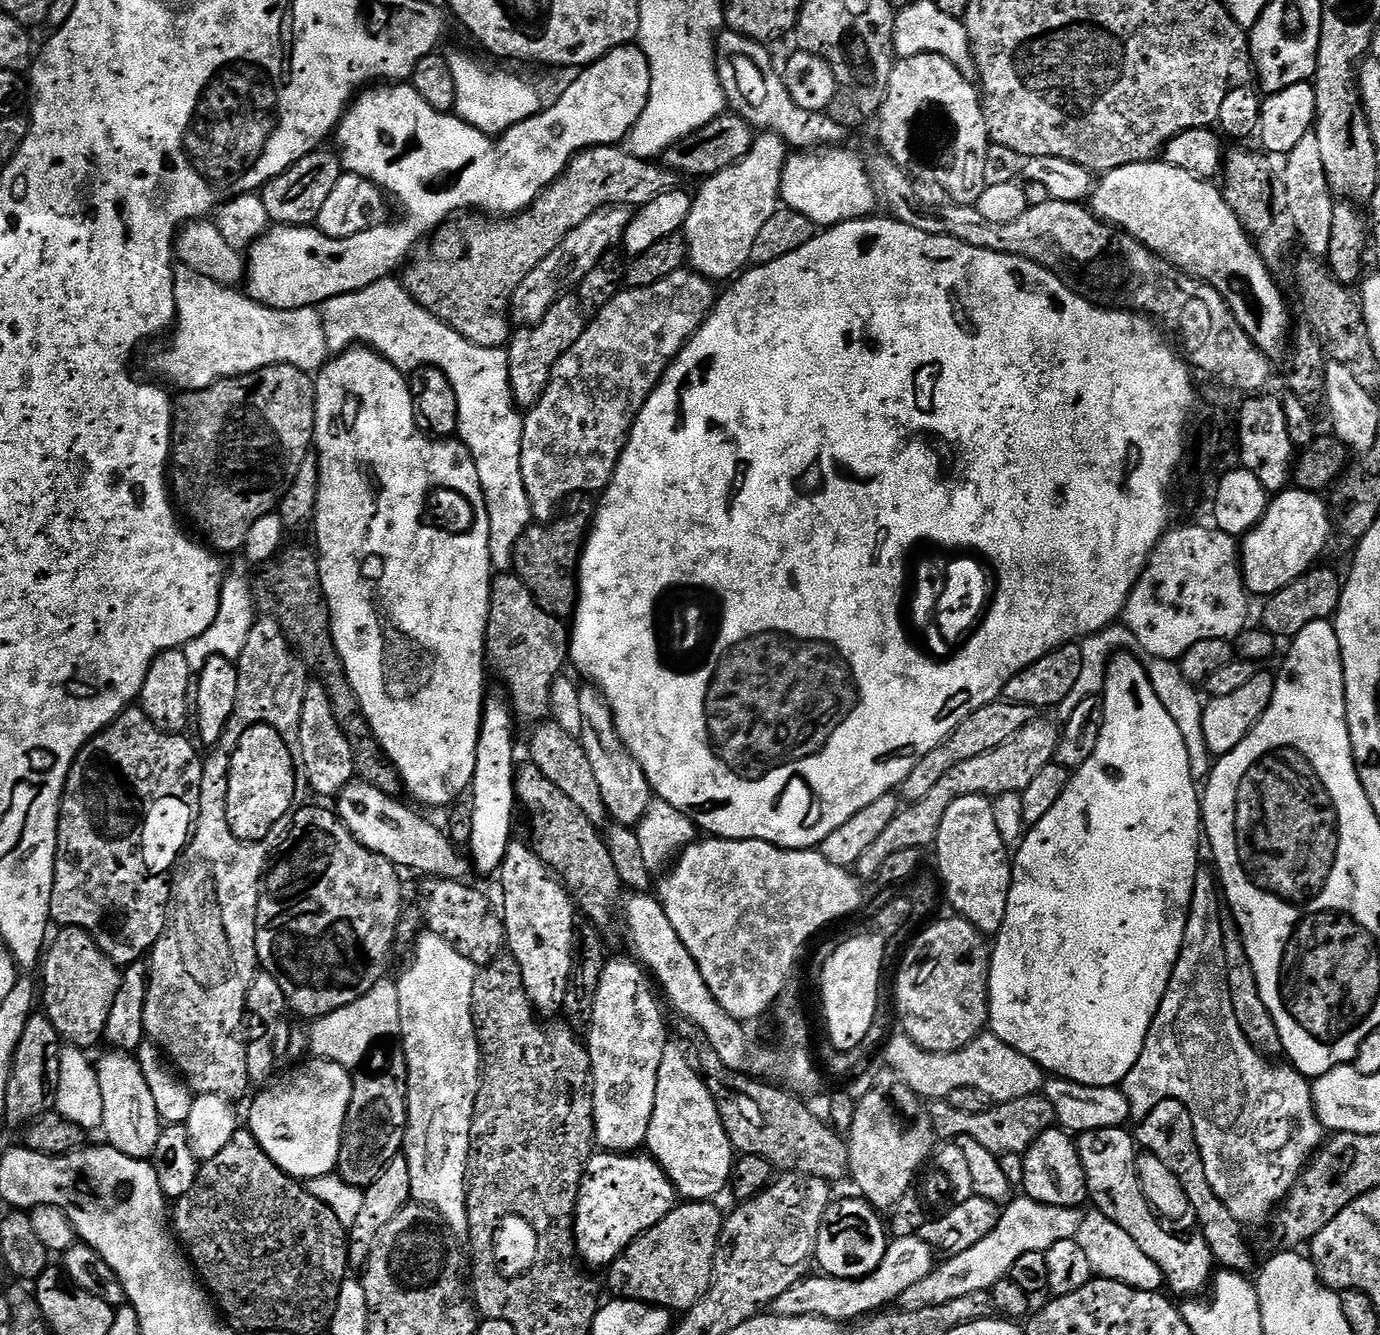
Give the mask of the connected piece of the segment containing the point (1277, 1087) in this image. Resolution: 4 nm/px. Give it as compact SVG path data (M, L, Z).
M1200 870L1196 873L1196 881L1192 891L1192 905L1188 911L1186 934L1180 947L1180 957L1176 960L1172 977L1166 986L1166 994L1158 1006L1158 1014L1154 1014L1154 1022L1146 1034L1146 1042L1144 1043L1142 1054L1138 1058L1138 1062L1134 1062L1130 1074L1126 1074L1122 1091L1125 1098L1128 1099L1129 1117L1136 1122L1144 1120L1146 1114L1150 1110L1154 1110L1154 1106L1158 1106L1158 1102L1163 1100L1181 1100L1188 1107L1190 1114L1194 1118L1194 1134L1200 1147L1202 1162L1206 1166L1206 1178L1210 1178L1210 1186L1214 1190L1214 1194L1226 1206L1226 1210L1230 1210L1230 1214L1234 1214L1237 1225L1260 1224L1264 1219L1265 1223L1275 1213L1278 1205L1287 1198L1290 1189L1299 1181L1301 1172L1308 1167L1312 1157L1316 1155L1318 1149L1323 1145L1326 1139L1326 1131L1316 1116L1315 1104L1312 1101L1312 1085L1309 1077L1297 1072L1291 1066L1279 1068L1276 1062L1269 1062L1260 1053L1256 1052L1254 1046L1247 1041L1241 1027L1238 1026L1227 988L1226 956L1223 953L1223 934L1220 926L1220 919L1222 917L1220 904L1222 908L1222 898L1218 893L1217 877L1211 871L1209 871L1210 873L1204 871Z

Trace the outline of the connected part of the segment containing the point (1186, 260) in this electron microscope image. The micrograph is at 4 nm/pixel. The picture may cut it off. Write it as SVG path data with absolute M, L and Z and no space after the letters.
M1156 160L1141 164L1118 166L1103 173L1095 181L1090 197L1092 213L1100 220L1106 220L1115 228L1121 228L1135 240L1142 241L1152 252L1157 252L1164 260L1169 260L1180 271L1188 273L1196 280L1209 284L1228 304L1238 326L1246 330L1248 337L1258 346L1258 350L1269 360L1279 361L1280 355L1290 348L1290 328L1288 332L1288 304L1280 293L1277 277L1265 266L1255 244L1238 222L1234 210L1224 201L1223 191L1215 183L1200 180L1186 170Z

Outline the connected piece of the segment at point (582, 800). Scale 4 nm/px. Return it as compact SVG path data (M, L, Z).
M553 720L537 723L530 738L530 762L538 766L538 770L546 775L546 778L557 786L558 790L573 802L582 814L590 819L592 825L603 827L603 823L609 821L608 811L602 799L602 790L599 789L595 779L594 770L591 767L590 758L586 757L585 748L582 747L577 737L567 734Z

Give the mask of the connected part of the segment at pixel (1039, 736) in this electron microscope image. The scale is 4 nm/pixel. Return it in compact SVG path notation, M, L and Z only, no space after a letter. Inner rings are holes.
M1043 718L1031 720L1029 724L1022 726L1022 730L1018 730L1018 734L1014 734L1014 738L1002 742L1002 746L986 754L978 754L978 758L958 762L958 766L954 766L954 770L950 770L946 778L940 779L926 793L926 798L922 798L916 804L901 807L894 822L890 822L890 826L886 826L886 831L875 839L869 849L862 854L862 858L858 858L854 869L855 875L864 882L875 881L880 868L885 865L886 858L901 853L902 850L931 849L938 838L942 818L946 810L950 810L950 802L958 802L958 798L967 796L995 798L1011 792L1024 792L1026 786L1030 786L1032 779L1041 772L1042 766L1053 763L1056 759L1060 734L1057 725L1052 724L1047 724Z

